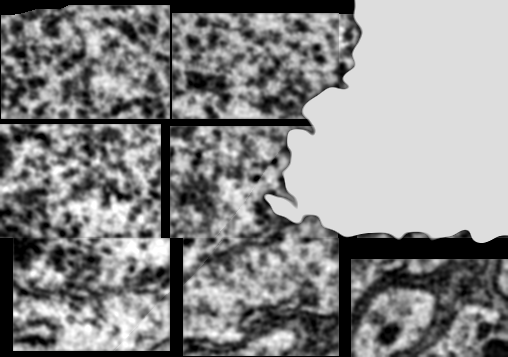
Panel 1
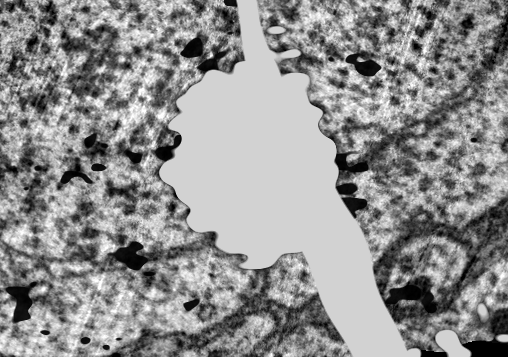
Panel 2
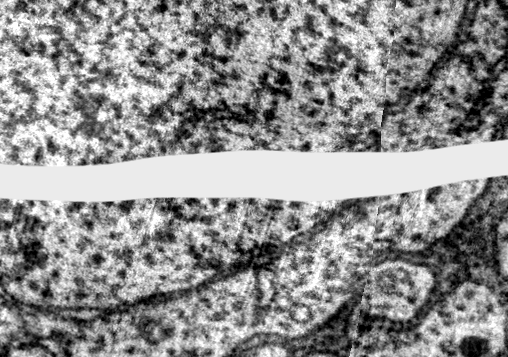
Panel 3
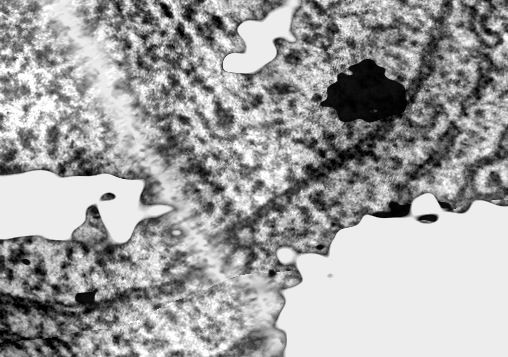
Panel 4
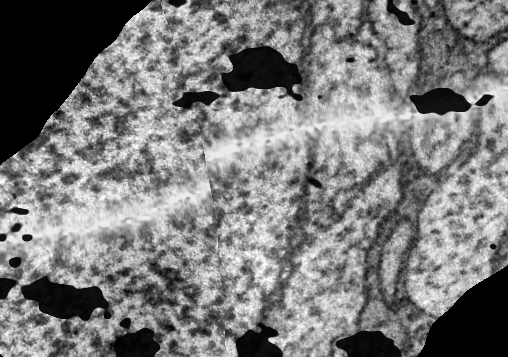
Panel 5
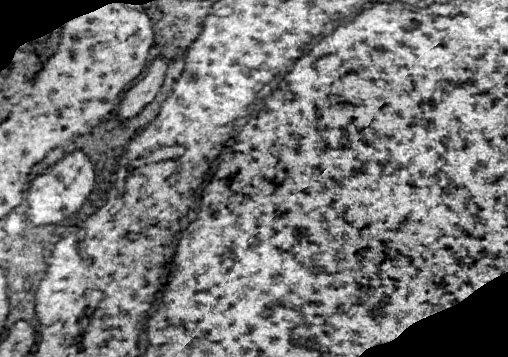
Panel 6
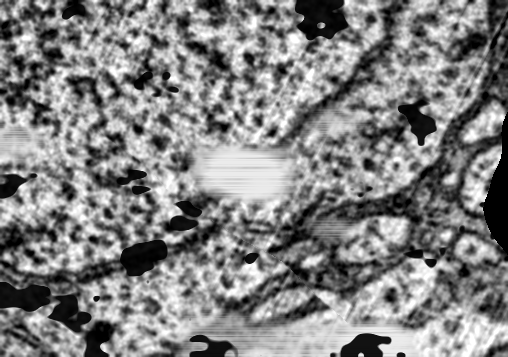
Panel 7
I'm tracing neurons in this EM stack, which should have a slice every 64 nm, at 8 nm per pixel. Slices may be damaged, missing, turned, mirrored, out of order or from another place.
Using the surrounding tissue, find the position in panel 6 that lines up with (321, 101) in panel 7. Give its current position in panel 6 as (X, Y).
(167, 296)

